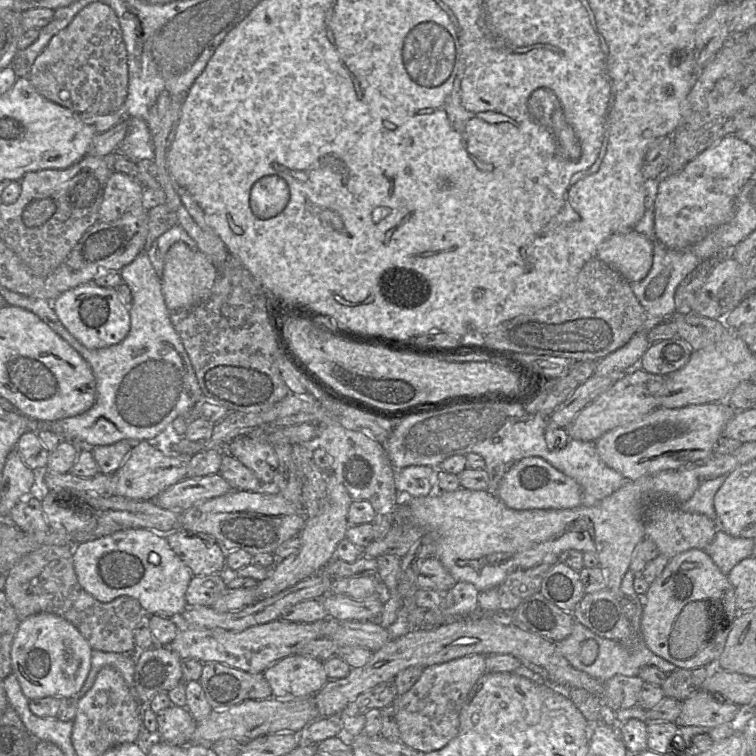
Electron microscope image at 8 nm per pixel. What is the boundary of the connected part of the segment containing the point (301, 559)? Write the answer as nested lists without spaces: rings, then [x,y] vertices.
[[[326,472],[327,497],[320,512],[313,518],[307,519],[298,534],[300,549],[298,553],[277,560],[270,569],[270,574],[259,582],[257,586],[257,600],[272,597],[283,590],[296,585],[300,581],[320,572],[320,570],[335,557],[338,543],[346,537],[348,510],[352,499],[334,474]]]

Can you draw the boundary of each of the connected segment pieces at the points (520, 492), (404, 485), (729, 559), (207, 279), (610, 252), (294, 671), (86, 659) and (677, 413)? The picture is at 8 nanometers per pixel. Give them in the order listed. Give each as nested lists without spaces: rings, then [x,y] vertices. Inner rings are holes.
[[[532,456],[511,466],[500,481],[497,496],[511,509],[570,509],[581,504],[581,487],[546,460]]]
[[[413,465],[396,471],[395,485],[398,491],[398,505],[409,498],[423,497],[440,493],[437,487],[436,468]],[[399,494],[402,496],[399,497]]]
[[[718,528],[713,540],[704,551],[727,576],[740,561],[752,556],[753,547],[753,539],[733,537]]]
[[[182,241],[175,242],[167,251],[161,275],[161,287],[165,304],[170,312],[188,310],[206,300],[216,278],[216,268],[199,250],[191,249]]]
[[[630,229],[608,237],[599,245],[596,256],[629,283],[636,283],[652,267],[653,246],[644,235]]]
[[[293,654],[271,665],[263,675],[275,698],[310,697],[329,680],[323,663],[318,659]]]
[[[37,613],[20,621],[11,647],[12,672],[30,699],[76,697],[91,669],[92,648],[79,630],[61,616]]]
[[[726,402],[656,408],[639,420],[603,434],[595,441],[596,449],[602,461],[626,480],[680,469],[713,455],[714,445],[724,436],[724,428],[736,411]]]

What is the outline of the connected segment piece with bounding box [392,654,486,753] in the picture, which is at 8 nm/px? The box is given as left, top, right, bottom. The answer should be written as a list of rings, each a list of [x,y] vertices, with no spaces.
[[[482,654],[468,655],[423,668],[415,684],[404,694],[398,695],[392,703],[400,741],[421,753],[443,748],[457,736],[462,705],[485,673],[486,655]]]

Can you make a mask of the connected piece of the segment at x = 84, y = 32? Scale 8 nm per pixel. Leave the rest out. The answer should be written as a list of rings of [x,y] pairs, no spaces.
[[[94,2],[82,9],[35,59],[29,80],[40,95],[77,114],[106,115],[120,109],[128,90],[128,55],[112,8]]]

